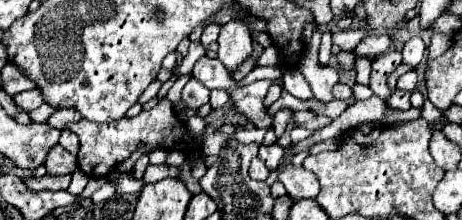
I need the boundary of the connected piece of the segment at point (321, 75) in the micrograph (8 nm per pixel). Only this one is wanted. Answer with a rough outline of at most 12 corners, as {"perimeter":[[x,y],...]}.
{"perimeter":[[314,29],[298,69],[314,97],[332,101],[338,71],[318,61],[322,33]]}

